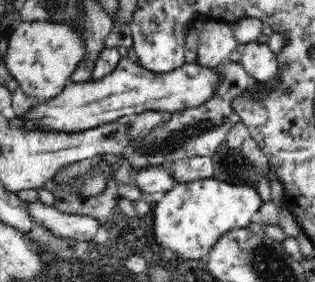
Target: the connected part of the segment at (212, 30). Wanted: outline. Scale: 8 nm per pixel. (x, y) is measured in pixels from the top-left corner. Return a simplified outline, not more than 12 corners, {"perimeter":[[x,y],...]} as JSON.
{"perimeter":[[204,19],[194,63],[217,69],[240,45],[229,23]]}

